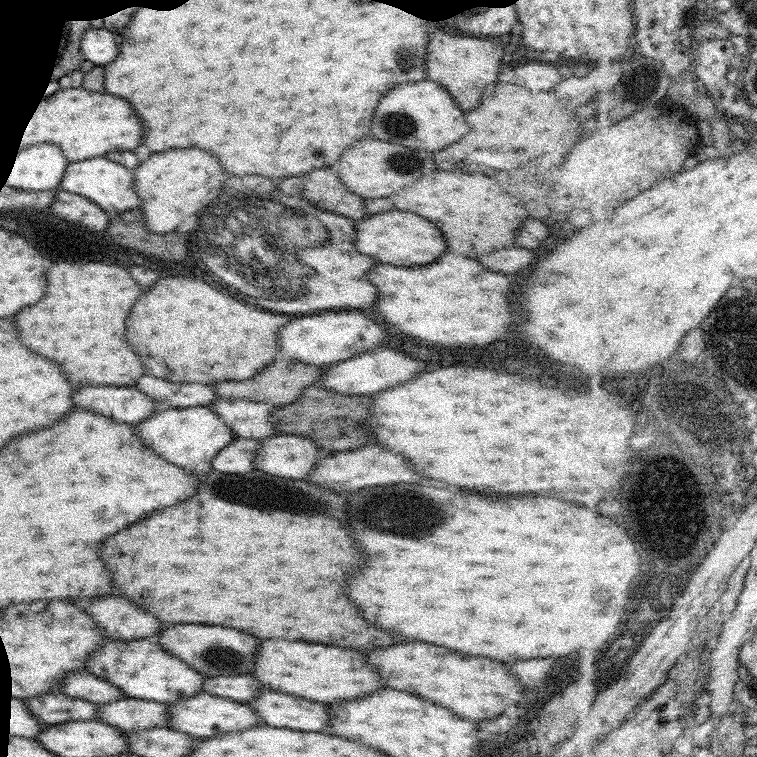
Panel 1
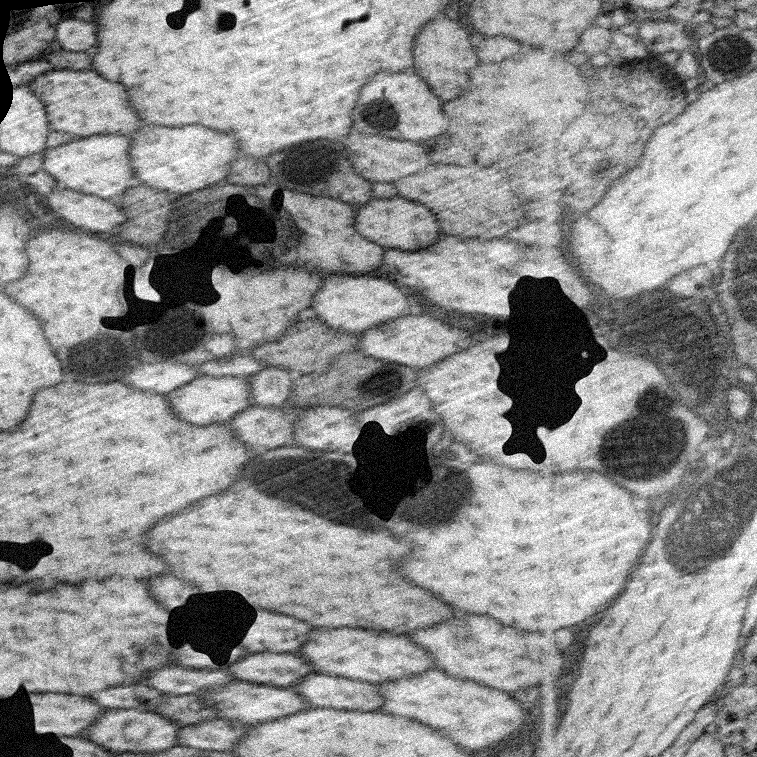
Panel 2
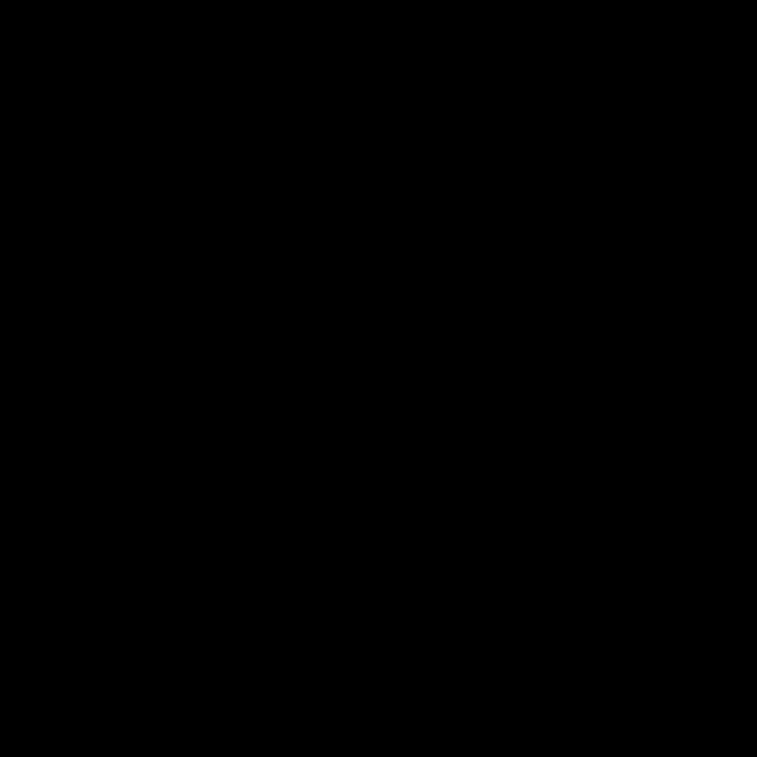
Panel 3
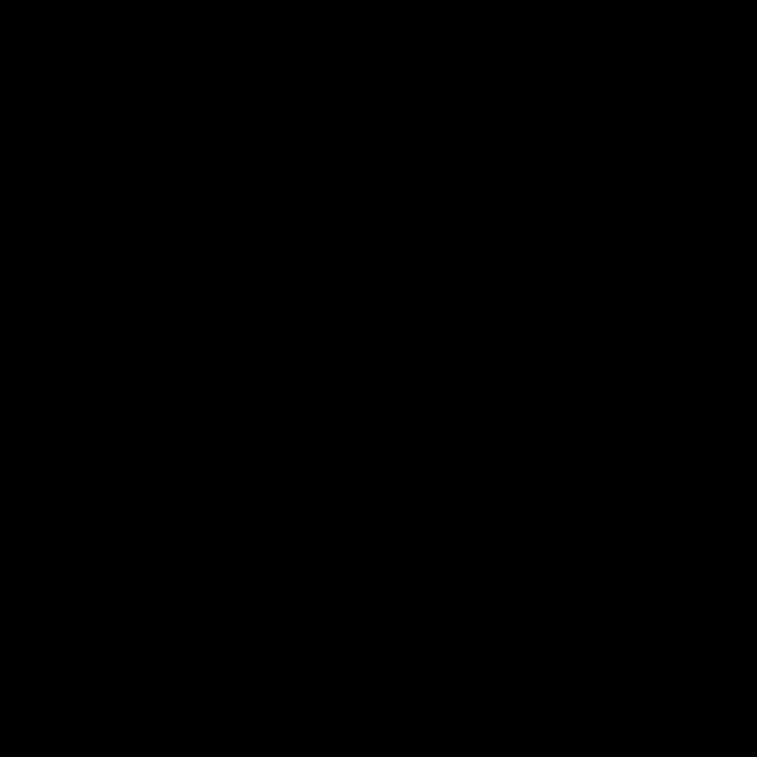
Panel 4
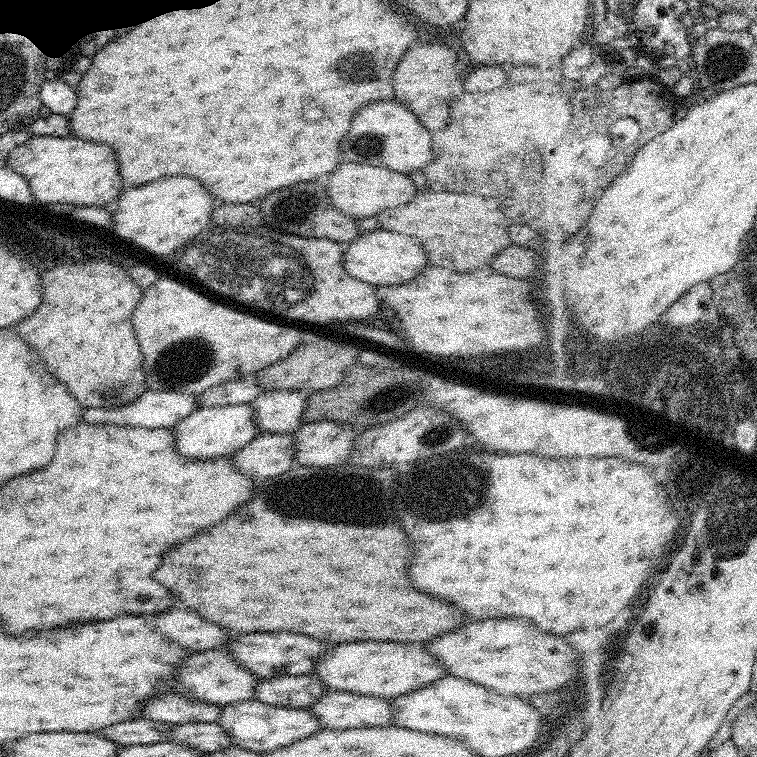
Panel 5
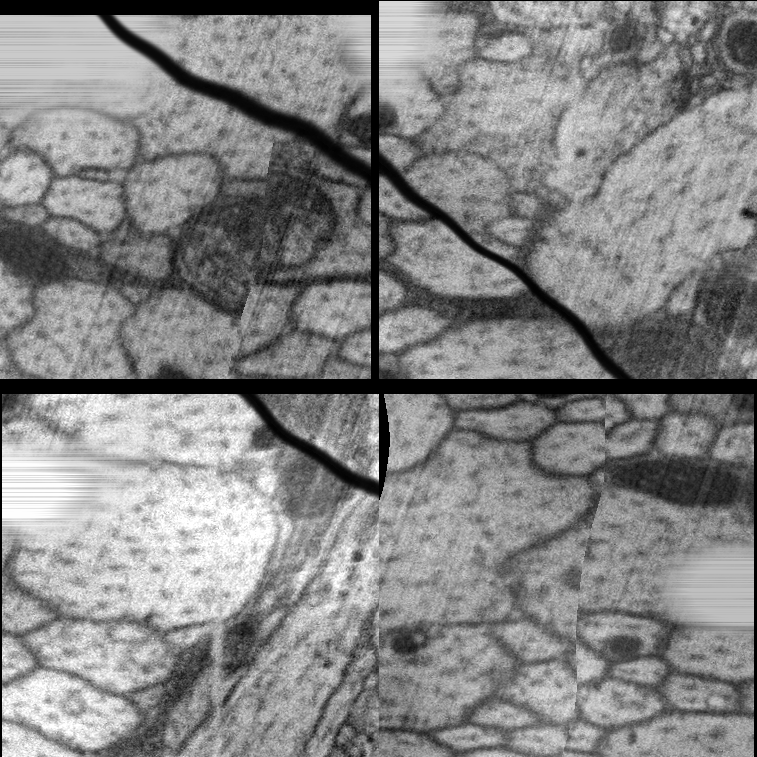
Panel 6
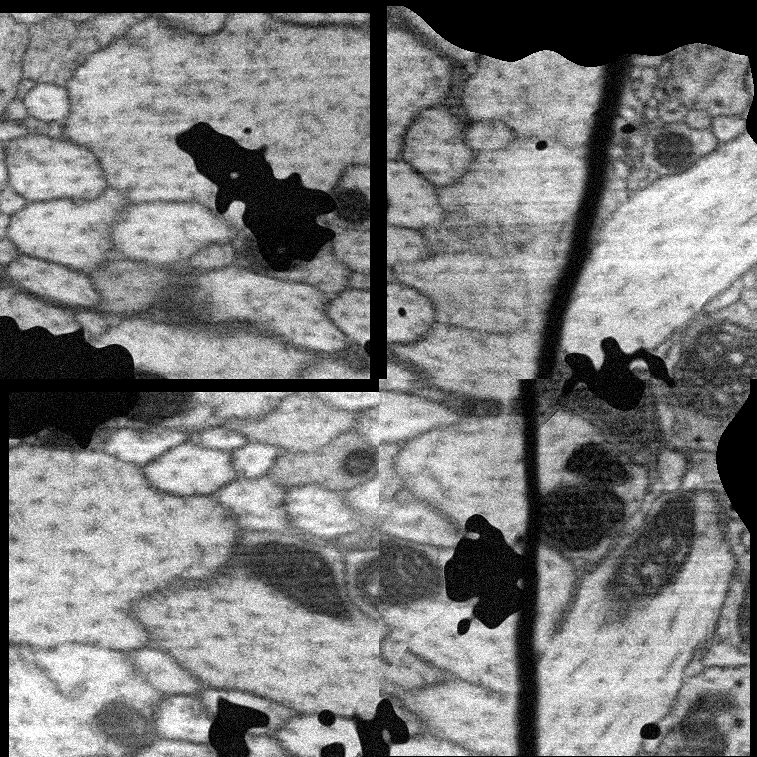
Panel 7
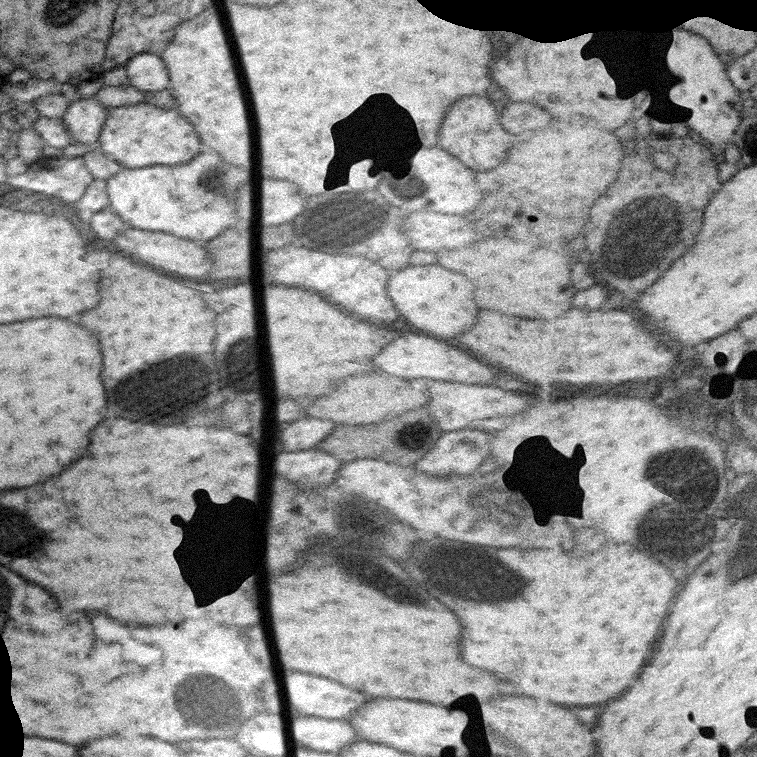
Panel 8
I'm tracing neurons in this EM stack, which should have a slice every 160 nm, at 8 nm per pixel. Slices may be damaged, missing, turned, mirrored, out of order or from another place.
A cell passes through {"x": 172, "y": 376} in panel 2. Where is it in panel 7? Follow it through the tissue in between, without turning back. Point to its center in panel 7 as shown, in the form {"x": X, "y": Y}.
{"x": 138, "y": 447}

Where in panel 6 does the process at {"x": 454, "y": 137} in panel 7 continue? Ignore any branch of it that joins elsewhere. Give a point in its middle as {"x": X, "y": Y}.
{"x": 438, "y": 44}

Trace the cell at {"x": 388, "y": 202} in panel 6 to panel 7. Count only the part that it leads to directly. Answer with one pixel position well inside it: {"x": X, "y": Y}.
{"x": 393, "y": 313}

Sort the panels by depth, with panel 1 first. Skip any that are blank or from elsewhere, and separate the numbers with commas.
1, 6, 5, 2, 7, 8

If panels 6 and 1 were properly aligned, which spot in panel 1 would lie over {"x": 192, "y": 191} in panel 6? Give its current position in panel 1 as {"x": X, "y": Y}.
{"x": 215, "y": 181}

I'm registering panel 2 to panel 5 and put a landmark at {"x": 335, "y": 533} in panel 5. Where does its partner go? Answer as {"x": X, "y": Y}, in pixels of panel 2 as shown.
{"x": 298, "y": 517}

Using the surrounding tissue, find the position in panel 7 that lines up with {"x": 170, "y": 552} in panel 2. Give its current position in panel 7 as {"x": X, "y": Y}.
{"x": 120, "y": 624}

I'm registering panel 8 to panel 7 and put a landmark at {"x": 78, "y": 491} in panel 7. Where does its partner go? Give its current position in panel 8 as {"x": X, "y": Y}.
{"x": 161, "y": 466}

